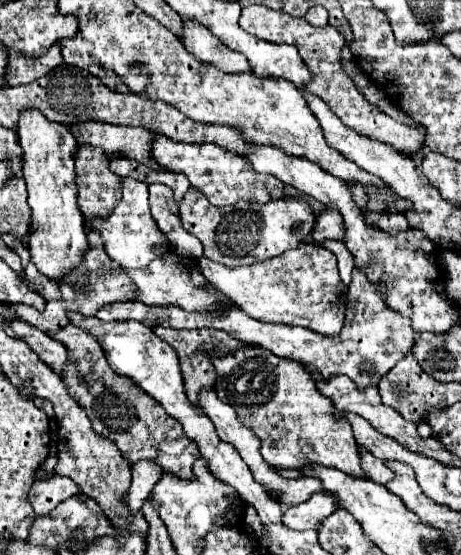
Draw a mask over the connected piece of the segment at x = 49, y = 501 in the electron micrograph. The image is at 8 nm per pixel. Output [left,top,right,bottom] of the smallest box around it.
[28,475,80,515]

